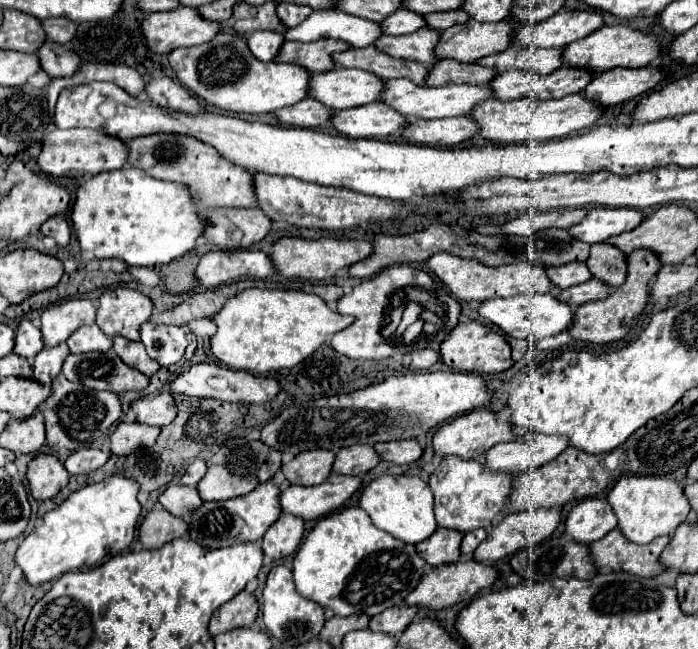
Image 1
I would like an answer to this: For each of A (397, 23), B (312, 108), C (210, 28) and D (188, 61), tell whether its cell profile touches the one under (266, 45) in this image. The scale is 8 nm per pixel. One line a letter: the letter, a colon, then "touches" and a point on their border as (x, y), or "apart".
A: apart
B: apart
C: apart
D: touches (254, 54)

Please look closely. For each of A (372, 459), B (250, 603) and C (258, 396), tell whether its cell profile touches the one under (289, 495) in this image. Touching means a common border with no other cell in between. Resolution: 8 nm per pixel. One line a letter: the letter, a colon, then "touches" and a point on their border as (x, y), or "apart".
A: touches (346, 474)
B: apart
C: apart

